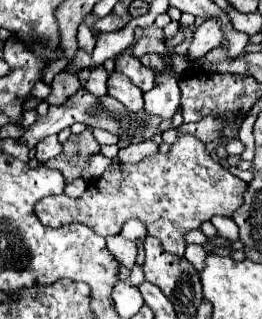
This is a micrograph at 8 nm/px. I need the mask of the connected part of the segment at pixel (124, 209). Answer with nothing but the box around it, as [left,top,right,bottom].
[36,135,246,255]

